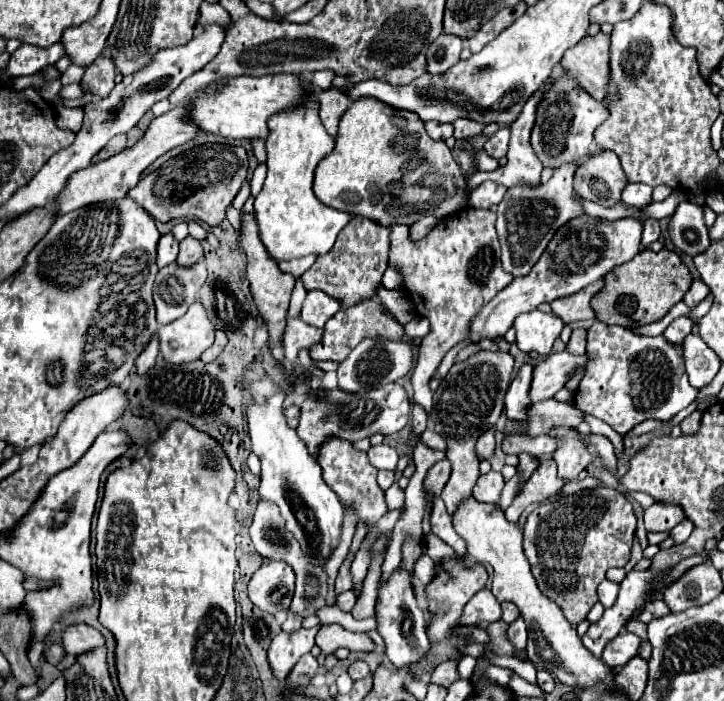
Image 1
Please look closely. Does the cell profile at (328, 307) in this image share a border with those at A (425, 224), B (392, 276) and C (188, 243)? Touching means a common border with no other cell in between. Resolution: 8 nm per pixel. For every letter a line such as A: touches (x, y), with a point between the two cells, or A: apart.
A: apart
B: apart
C: apart

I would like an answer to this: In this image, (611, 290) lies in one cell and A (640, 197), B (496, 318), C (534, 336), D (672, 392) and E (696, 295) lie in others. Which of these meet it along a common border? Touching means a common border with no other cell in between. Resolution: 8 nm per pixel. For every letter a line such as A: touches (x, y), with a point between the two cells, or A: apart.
A: apart
B: touches (622, 263)
C: apart
D: touches (615, 325)
E: touches (687, 290)

